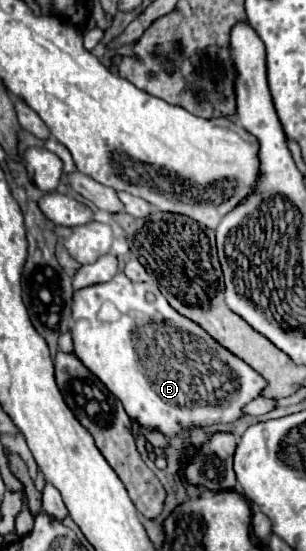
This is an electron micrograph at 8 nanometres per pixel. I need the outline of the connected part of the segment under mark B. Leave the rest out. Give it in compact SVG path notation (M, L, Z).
M122 272L116 274L110 282L104 282L104 284L92 284L92 286L86 286L82 290L76 290L72 294L72 320L74 320L74 326L70 330L72 334L72 340L74 340L74 354L76 358L94 374L98 376L98 380L122 402L126 414L136 420L138 424L142 426L148 426L148 428L158 428L162 434L170 436L170 434L178 434L182 428L188 428L188 426L208 426L208 424L216 424L216 422L234 422L236 418L242 416L242 406L250 400L254 400L256 396L260 396L262 388L266 386L264 378L254 372L244 360L236 358L234 354L230 354L226 348L222 348L214 338L210 338L198 324L194 324L192 320L180 316L176 310L172 310L166 300L162 296L156 296L152 302L148 302L146 294L152 292L152 286L150 284L144 284L144 282L130 282Z

